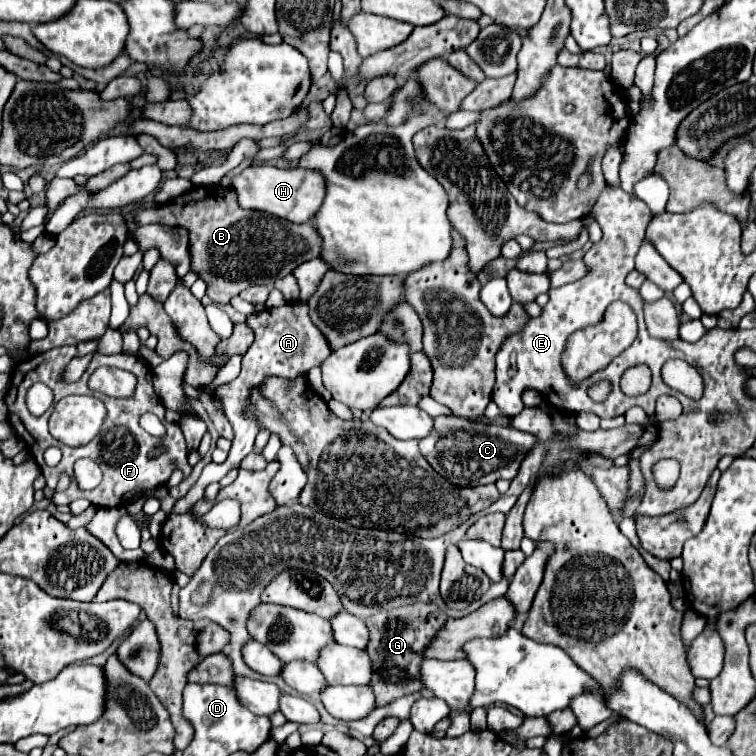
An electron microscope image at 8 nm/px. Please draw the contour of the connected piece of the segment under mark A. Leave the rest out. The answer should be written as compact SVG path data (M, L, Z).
M295 302L281 306L281 308L265 308L253 316L249 316L247 326L253 330L255 342L251 344L251 348L243 356L241 374L235 380L215 388L215 396L221 402L221 406L233 424L233 430L235 430L235 438L233 438L233 446L229 450L229 456L223 464L211 462L206 465L196 484L183 498L176 501L170 514L190 512L198 499L203 496L205 487L213 482L219 482L231 468L239 468L239 462L253 450L253 442L255 442L255 436L259 432L257 422L243 416L243 406L245 406L245 398L247 398L249 388L253 384L259 384L265 376L295 378L301 372L307 372L313 366L319 366L323 362L323 358L327 358L327 354L331 352L327 346L327 340L323 338L319 328L315 324L311 324L311 318L307 314L307 306L299 306Z

